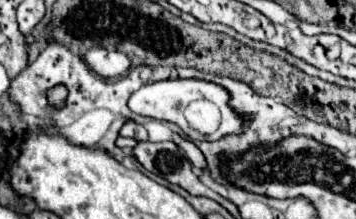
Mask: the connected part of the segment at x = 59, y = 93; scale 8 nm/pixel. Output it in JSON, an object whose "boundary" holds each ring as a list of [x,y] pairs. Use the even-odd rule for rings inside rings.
{"boundary":[[[63,84],[53,86],[53,88],[47,92],[47,100],[49,100],[51,106],[63,108],[63,106],[65,106],[65,100],[67,100],[67,88],[65,88]]]}

